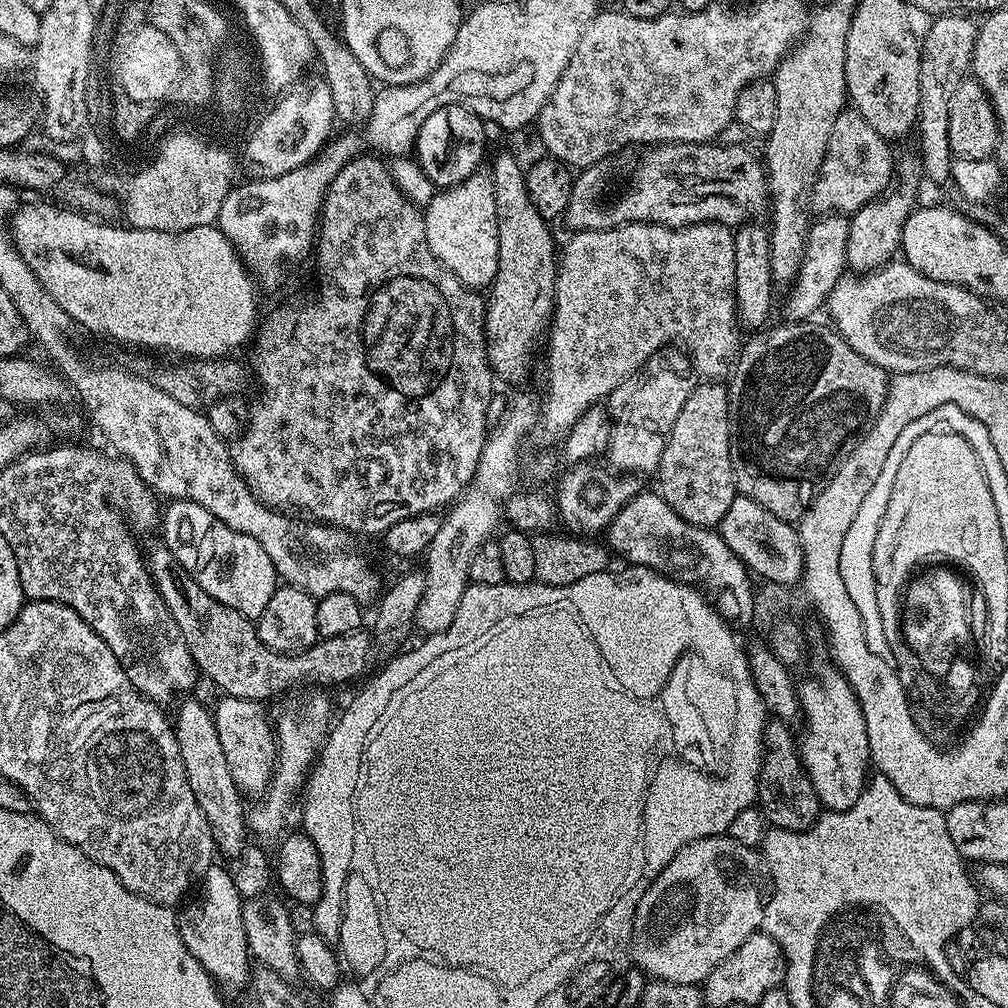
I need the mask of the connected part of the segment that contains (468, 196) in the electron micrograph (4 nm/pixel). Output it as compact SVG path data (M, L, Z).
M477 170L453 188L437 191L423 209L426 242L434 255L467 288L484 290L498 270L498 218L494 206L494 182L487 171Z

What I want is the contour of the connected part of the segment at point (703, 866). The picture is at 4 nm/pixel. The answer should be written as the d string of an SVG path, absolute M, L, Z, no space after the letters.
M732 834L698 838L682 846L638 902L633 918L631 963L654 980L703 985L714 966L730 958L730 954L734 954L750 934L761 931L766 903L766 896L760 893L760 884L756 881L756 867L761 867L761 864L757 849L755 852L747 848Z

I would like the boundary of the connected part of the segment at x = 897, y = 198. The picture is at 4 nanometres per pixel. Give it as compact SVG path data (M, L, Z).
M915 155L899 157L894 168L894 183L879 198L851 213L848 225L850 238L846 246L848 268L852 270L871 270L888 263L901 251L900 239L906 226L906 218L917 207L916 191L922 181L922 167Z

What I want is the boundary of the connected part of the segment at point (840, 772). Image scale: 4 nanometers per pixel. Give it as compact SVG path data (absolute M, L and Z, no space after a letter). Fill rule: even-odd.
M831 667L822 669L809 684L799 685L800 710L802 721L804 720L805 726L808 727L808 736L799 737L798 747L800 760L804 764L810 782L814 782L814 790L820 798L821 805L827 811L841 812L850 810L850 806L854 806L864 793L864 786L870 779L870 757L874 750L868 741L868 723L862 714L862 706L858 702L855 690L839 667Z

